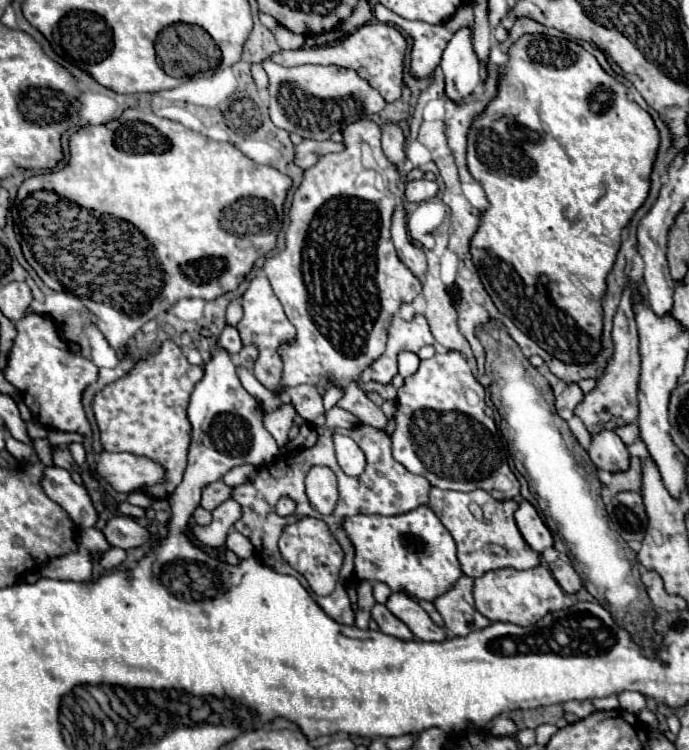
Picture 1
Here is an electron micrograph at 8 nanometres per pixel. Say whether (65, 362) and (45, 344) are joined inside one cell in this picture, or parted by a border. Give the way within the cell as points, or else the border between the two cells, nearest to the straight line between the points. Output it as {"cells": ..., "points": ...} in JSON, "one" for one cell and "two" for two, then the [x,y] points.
{"cells":"one","points":[[56,353]]}

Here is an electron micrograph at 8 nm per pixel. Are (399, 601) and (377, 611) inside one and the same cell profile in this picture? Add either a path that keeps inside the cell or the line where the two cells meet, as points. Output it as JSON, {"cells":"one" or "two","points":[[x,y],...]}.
{"cells":"two","points":[[385,604],[386,608],[396,618],[399,618],[408,626],[415,639]]}

